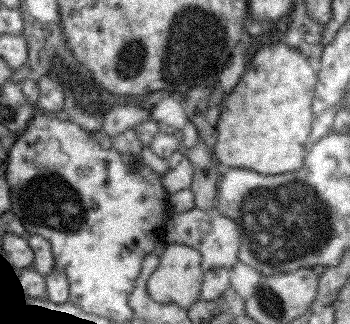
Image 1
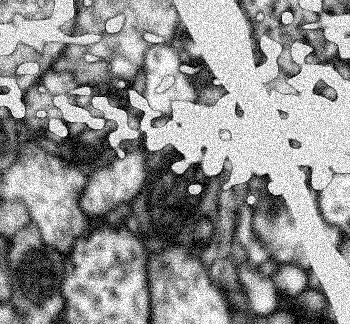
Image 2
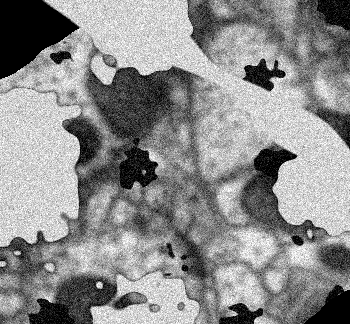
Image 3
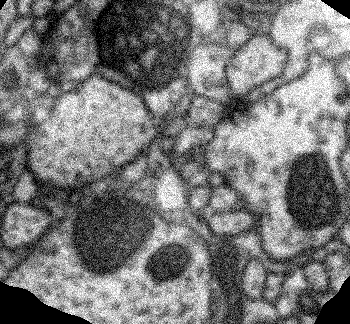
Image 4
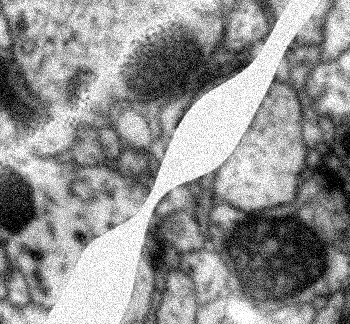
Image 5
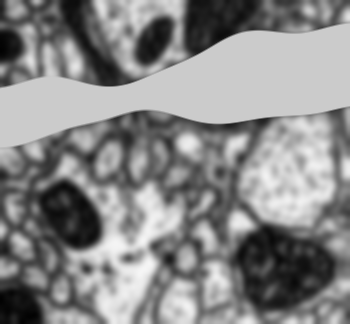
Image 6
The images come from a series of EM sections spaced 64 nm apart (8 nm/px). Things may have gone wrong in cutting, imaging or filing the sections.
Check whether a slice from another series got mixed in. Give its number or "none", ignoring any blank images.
2

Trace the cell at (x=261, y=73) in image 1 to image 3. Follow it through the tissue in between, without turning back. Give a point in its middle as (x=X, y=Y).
(x=237, y=117)

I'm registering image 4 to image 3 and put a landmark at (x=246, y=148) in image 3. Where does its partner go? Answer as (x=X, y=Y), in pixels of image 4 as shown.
(x=120, y=107)

